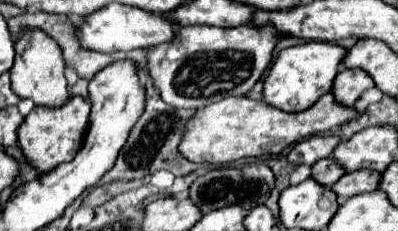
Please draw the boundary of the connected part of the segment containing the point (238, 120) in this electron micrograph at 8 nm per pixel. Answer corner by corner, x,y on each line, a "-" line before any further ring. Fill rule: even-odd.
331,93
321,97
317,105
309,107
305,113
285,113
275,107
269,107
265,101
229,97
195,111
195,115
185,125
185,133
179,143
179,153
191,163
229,163
243,157
277,155
285,147
299,143
301,139
307,139
311,135
335,129
353,119
355,115
357,111
337,105

